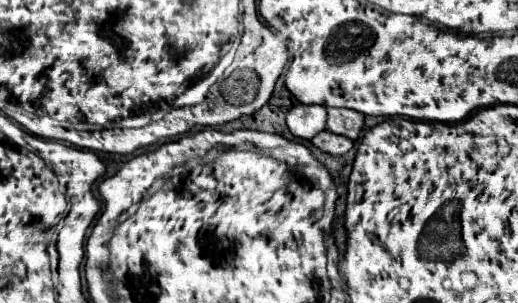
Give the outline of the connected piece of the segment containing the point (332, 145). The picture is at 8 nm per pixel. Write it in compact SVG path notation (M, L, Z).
M322 130L318 136L314 136L312 144L318 150L322 150L326 154L332 154L332 156L342 156L352 148L352 140L348 140L344 136L336 136L336 134L328 132L328 130Z

